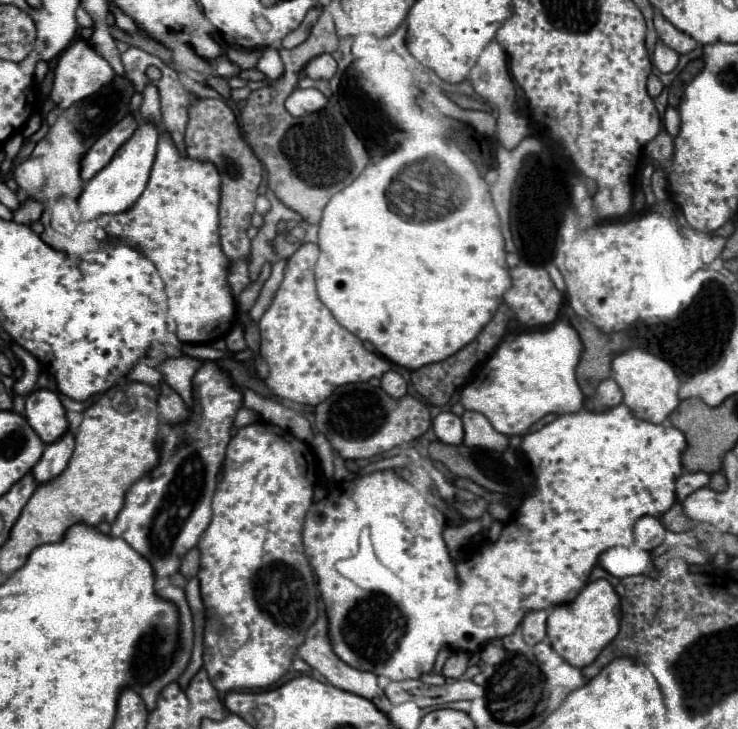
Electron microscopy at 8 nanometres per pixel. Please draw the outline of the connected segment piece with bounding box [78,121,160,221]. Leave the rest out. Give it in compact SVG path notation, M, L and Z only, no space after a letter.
M142 121L138 125L134 135L116 151L114 159L84 185L78 197L78 207L80 207L80 215L84 217L84 221L96 219L100 215L122 213L136 203L136 199L142 195L148 183L158 139L160 139L160 131L156 129L156 125L152 125L150 121Z

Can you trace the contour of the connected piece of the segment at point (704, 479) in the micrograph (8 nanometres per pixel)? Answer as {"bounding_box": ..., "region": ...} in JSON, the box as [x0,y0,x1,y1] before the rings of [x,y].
{"bounding_box":[676,473,710,501],"region":[[[684,473],[676,481],[676,497],[678,497],[678,501],[684,501],[690,493],[706,487],[708,481],[710,481],[708,473]]]}

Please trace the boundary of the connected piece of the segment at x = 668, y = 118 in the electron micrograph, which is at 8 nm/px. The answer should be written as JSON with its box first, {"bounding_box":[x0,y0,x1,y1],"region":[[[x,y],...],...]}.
{"bounding_box":[664,107,680,137],"region":[[[668,107],[666,113],[664,113],[664,127],[666,131],[676,137],[678,129],[680,129],[680,115],[678,115],[678,109],[676,107]]]}

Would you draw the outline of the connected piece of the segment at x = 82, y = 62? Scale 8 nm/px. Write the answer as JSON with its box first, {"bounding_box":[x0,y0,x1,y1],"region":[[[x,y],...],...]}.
{"bounding_box":[50,39,114,109],"region":[[[76,39],[58,59],[56,71],[54,71],[54,85],[52,85],[52,93],[50,99],[60,107],[60,109],[68,109],[72,103],[96,93],[100,87],[108,85],[114,77],[114,71],[110,67],[108,61],[104,61],[104,57],[100,57],[84,39]]]}

